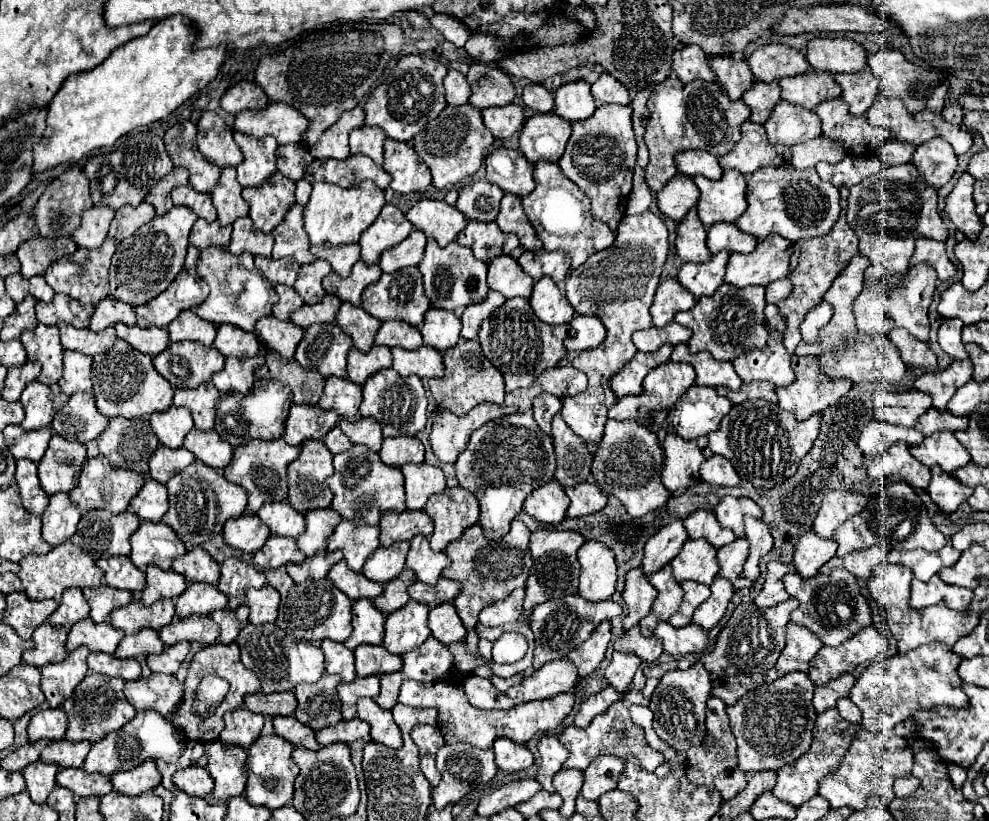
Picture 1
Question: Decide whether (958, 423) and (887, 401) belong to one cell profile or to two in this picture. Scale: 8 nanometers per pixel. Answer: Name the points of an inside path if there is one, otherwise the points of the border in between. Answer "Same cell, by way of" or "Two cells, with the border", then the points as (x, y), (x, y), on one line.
Two cells, with the border (914, 427), (917, 423), (917, 420), (919, 419), (919, 416), (922, 416), (925, 412), (927, 412), (929, 408), (932, 407)

